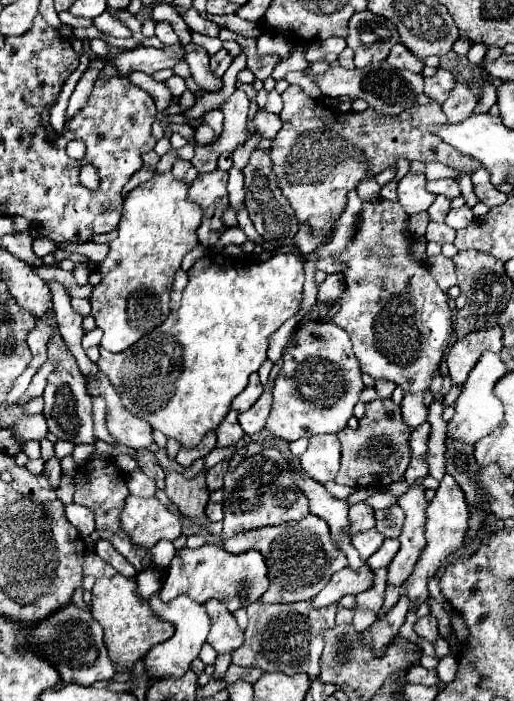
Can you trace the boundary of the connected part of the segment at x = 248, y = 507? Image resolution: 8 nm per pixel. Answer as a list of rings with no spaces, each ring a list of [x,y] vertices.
[[[264,447],[258,455],[246,457],[236,469],[228,469],[224,475],[224,529],[222,535],[236,535],[246,529],[258,529],[264,525],[282,525],[288,521],[300,521],[308,515],[308,499],[296,485],[296,469],[290,467],[286,455],[274,447]]]

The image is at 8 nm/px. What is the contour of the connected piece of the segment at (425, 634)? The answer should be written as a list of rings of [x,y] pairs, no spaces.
[[[432,615],[420,617],[420,619],[416,621],[416,633],[418,633],[422,639],[426,639],[426,641],[432,643],[432,641],[438,637],[438,621],[436,621],[436,617],[432,617]]]

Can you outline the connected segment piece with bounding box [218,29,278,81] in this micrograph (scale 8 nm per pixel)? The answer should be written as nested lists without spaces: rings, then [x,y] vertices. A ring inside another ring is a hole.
[[[226,29],[220,31],[218,35],[222,41],[226,39],[234,39],[240,47],[246,47],[246,55],[248,55],[248,69],[256,75],[256,79],[264,81],[270,77],[272,69],[276,67],[276,55],[258,55],[256,53],[256,41],[254,39],[244,39],[244,37],[234,37],[232,33],[228,33]]]

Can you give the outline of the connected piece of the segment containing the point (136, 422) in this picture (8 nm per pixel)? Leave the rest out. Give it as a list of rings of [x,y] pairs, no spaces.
[[[88,383],[88,393],[90,395],[104,395],[108,403],[108,415],[106,415],[106,425],[110,435],[124,443],[130,449],[148,449],[154,439],[152,439],[152,427],[144,417],[136,417],[130,411],[124,409],[118,393],[110,383],[106,383],[106,391],[92,391],[94,383]]]

